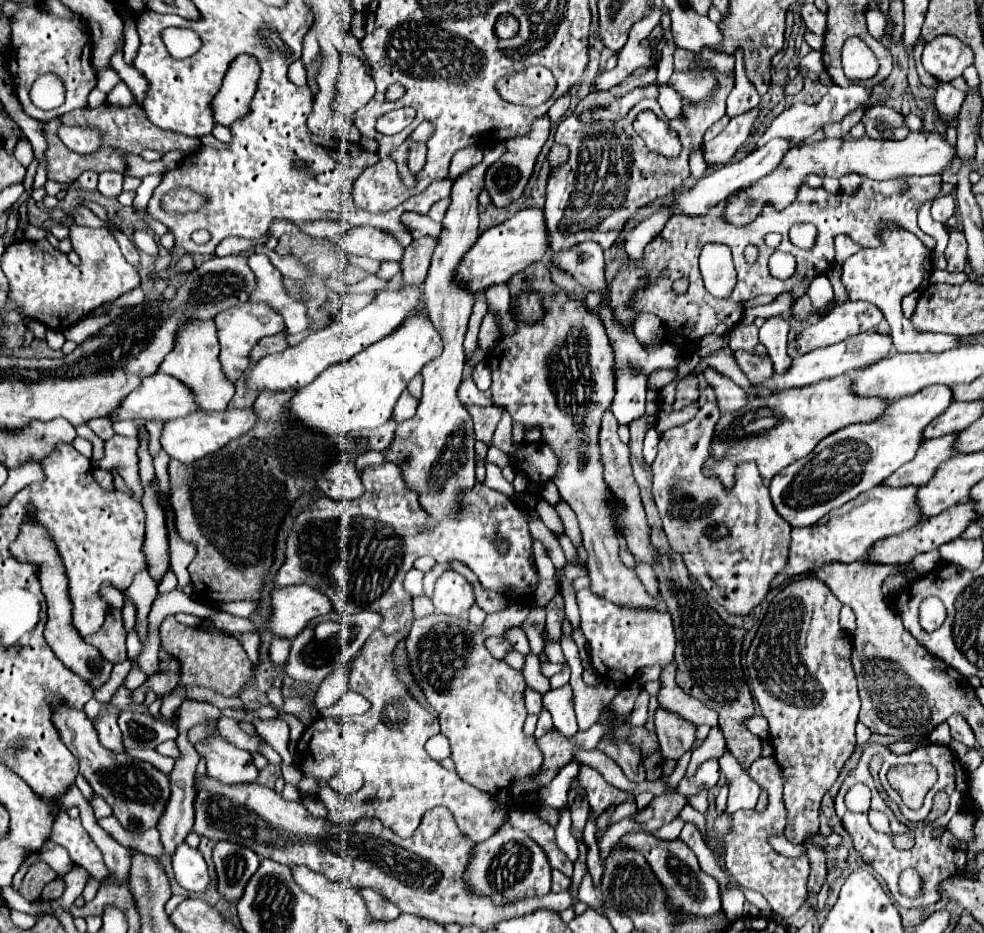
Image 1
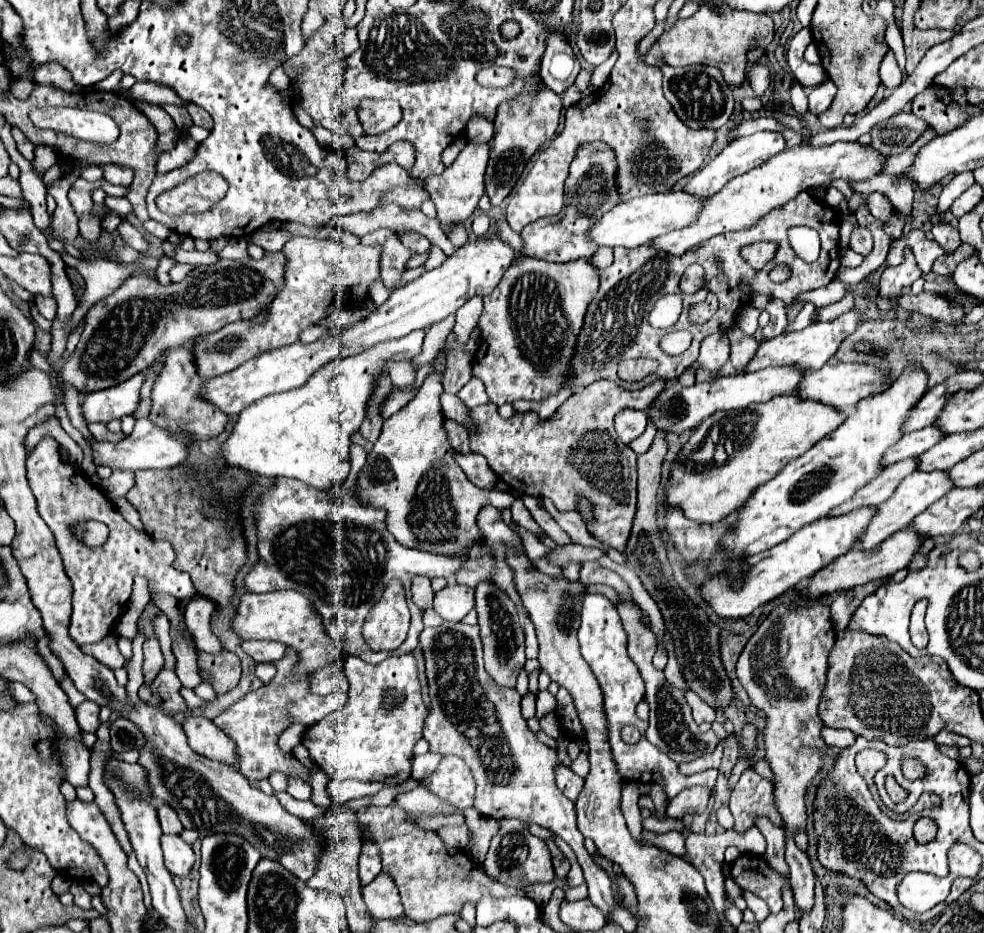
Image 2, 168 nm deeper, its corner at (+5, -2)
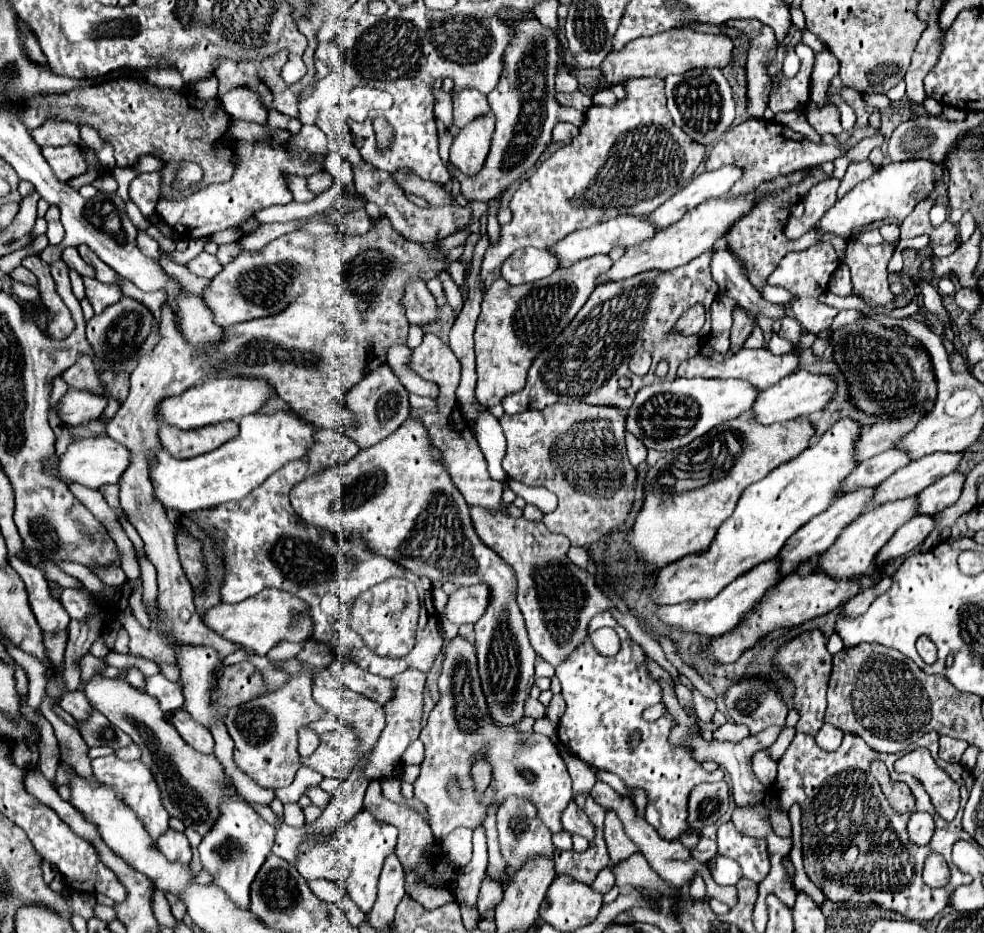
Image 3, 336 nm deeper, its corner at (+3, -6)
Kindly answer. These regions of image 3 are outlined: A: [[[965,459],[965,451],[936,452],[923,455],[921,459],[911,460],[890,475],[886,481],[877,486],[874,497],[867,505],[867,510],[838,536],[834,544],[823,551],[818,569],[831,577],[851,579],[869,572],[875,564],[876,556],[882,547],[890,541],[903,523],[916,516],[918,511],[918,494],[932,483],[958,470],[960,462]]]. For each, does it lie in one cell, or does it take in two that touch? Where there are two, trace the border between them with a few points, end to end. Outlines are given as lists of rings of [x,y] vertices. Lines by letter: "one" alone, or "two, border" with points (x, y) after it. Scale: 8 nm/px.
A: two, border (917, 494), (895, 500), (887, 500), (867, 510)

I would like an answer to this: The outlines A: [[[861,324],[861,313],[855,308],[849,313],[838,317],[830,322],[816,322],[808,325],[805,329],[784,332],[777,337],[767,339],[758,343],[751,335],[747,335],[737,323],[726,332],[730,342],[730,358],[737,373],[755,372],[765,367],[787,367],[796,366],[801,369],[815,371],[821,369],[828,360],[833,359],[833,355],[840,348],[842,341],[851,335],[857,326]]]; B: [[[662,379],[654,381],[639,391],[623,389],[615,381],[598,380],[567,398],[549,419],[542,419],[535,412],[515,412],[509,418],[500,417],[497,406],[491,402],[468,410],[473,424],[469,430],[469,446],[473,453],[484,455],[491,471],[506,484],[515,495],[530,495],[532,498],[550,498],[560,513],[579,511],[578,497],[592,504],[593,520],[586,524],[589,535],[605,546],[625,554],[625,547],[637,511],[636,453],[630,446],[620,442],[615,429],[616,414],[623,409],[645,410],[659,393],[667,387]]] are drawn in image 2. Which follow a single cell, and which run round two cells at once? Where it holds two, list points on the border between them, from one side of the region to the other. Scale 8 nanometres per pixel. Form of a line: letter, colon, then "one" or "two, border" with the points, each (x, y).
A: two, border (760, 343), (751, 359), (743, 368), (744, 371)
B: one

